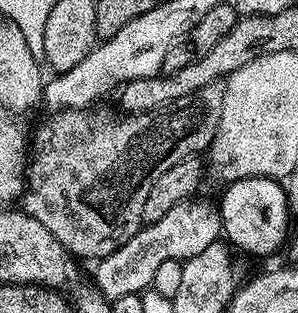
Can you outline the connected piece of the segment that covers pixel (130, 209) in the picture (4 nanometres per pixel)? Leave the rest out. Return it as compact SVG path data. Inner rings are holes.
M215 80L210 82L210 86L202 86L202 90L194 90L194 94L174 98L169 104L164 104L161 108L150 109L148 112L121 115L121 120L104 120L101 124L91 124L90 121L84 120L85 113L80 110L60 110L49 115L52 117L41 126L40 133L37 136L35 133L34 136L34 151L31 153L30 167L26 172L27 188L22 197L23 211L38 218L38 222L42 222L42 226L46 226L46 230L50 230L50 234L54 234L54 238L58 238L58 242L62 242L62 246L67 248L73 257L89 256L92 262L97 262L104 256L113 254L114 250L118 250L124 243L130 241L130 238L133 238L144 224L142 206L146 202L146 194L150 194L150 186L154 186L156 179L165 170L170 170L170 166L174 166L174 162L187 156L203 153L212 144L214 134L218 130L218 122L222 118L223 97L224 85L221 81Z

